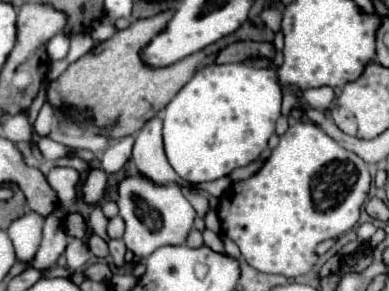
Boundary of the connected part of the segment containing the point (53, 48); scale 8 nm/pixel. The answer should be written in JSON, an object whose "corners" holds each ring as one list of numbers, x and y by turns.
{"corners":[[63,33,55,35,55,37,47,43,47,55,49,55,49,59,51,59,51,61,65,59,67,51,69,51,69,37,67,37,67,35,63,35]]}

